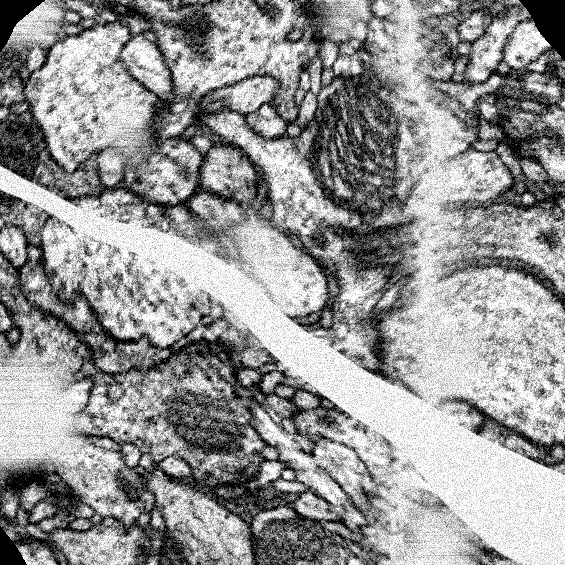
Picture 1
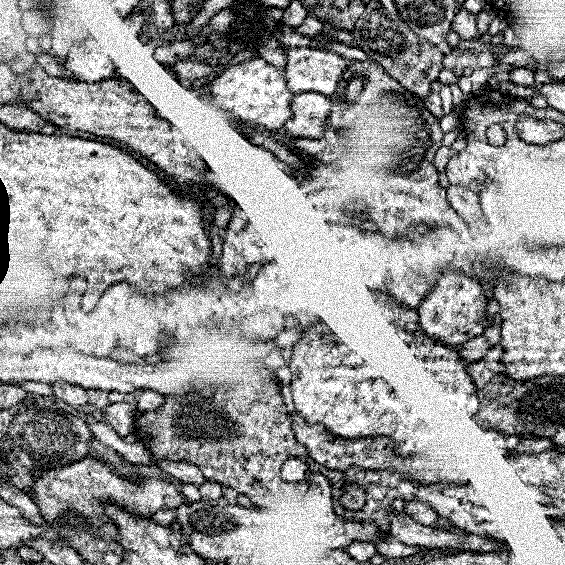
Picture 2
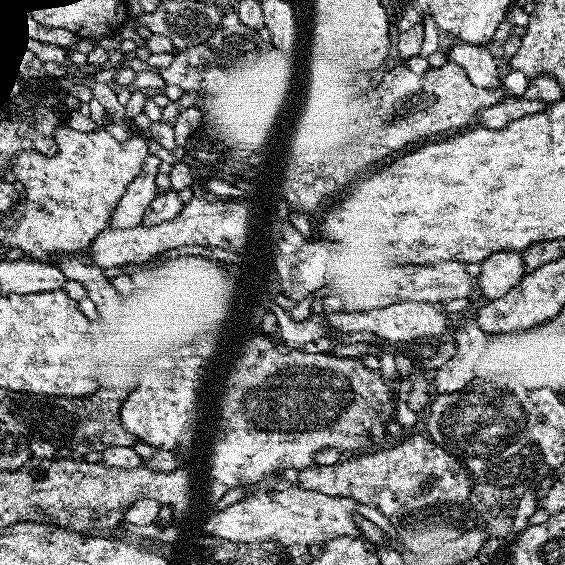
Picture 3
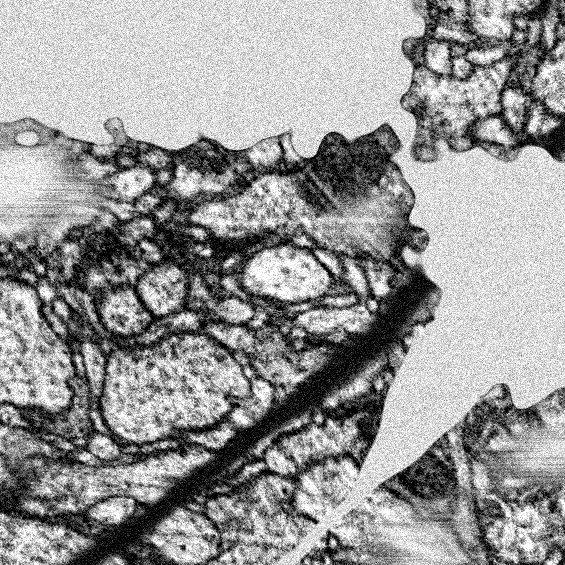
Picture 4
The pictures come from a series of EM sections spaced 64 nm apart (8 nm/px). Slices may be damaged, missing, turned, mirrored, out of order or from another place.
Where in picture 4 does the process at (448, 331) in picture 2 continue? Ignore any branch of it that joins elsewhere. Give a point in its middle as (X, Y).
(123, 313)

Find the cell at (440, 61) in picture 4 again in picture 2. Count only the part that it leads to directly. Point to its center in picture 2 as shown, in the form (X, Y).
(161, 17)

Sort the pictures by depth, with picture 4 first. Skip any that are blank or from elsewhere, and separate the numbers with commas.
4, 3, 1, 2

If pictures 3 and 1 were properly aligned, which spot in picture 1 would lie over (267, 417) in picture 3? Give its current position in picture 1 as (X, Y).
(172, 412)

